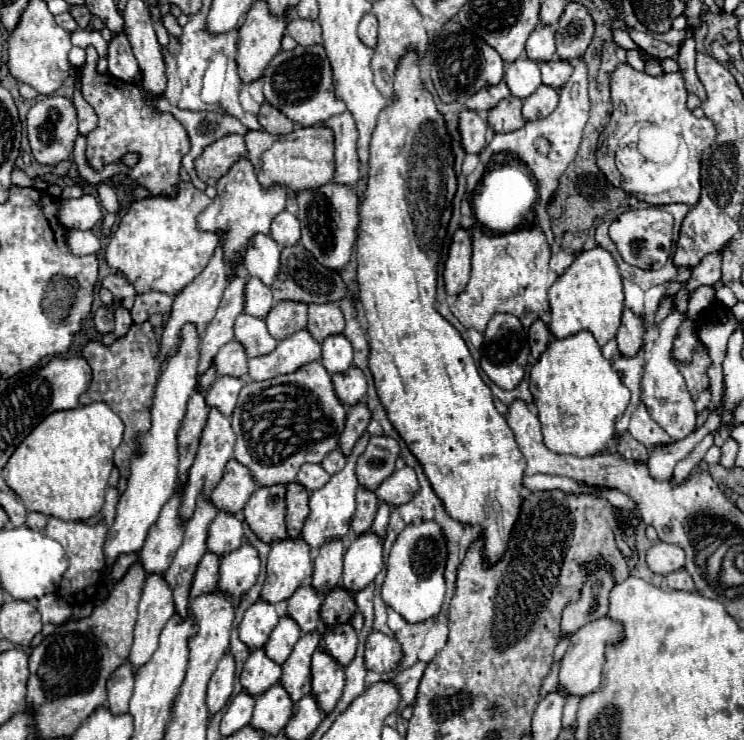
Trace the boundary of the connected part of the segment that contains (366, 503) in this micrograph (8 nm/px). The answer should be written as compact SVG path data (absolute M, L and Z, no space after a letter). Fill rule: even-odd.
M359 486L359 490L357 490L357 508L355 508L355 514L353 514L353 520L351 520L351 530L357 536L371 530L377 506L379 506L379 500L375 498L375 494Z

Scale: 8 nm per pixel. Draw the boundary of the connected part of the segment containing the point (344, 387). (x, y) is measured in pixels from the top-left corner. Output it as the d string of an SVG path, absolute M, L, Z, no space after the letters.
M351 366L347 372L333 376L333 388L343 406L355 406L365 400L367 382L359 368Z

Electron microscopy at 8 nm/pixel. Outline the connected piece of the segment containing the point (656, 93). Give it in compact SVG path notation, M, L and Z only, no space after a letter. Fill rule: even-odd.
M625 62L625 64L617 66L617 70L611 74L611 102L613 102L611 120L609 120L607 128L603 130L605 138L601 138L603 156L597 156L597 166L607 176L607 180L611 184L615 184L617 188L621 186L621 176L613 164L613 156L615 156L619 140L627 134L627 130L631 130L635 124L641 124L641 122L655 122L655 124L661 124L661 128L665 128L669 132L683 134L683 140L689 148L691 162L689 162L687 174L681 178L683 180L681 186L677 186L669 192L663 192L663 194L653 194L653 196L637 194L637 198L647 204L653 204L653 206L663 206L663 204L673 204L673 202L683 202L687 206L695 206L699 202L699 194L701 194L701 152L715 142L715 124L711 124L711 120L707 116L697 118L687 108L687 88L685 88L685 80L683 80L681 72L649 76L645 72L635 70L633 66L629 66Z

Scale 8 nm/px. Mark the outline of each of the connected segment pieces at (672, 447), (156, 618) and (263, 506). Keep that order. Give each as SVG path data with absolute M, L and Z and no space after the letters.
M723 402L709 414L707 422L699 428L695 428L689 436L685 436L683 440L675 440L671 442L669 446L665 446L663 450L653 450L649 454L649 470L651 470L651 476L655 480L667 480L673 476L673 468L679 460L687 458L691 454L691 450L707 436L711 434L713 430L717 430L721 426L721 416L723 416Z
M149 576L139 602L139 616L135 624L135 642L129 654L129 664L137 672L153 656L159 646L159 632L163 624L175 614L171 590L161 576Z
M285 486L257 488L245 504L245 522L263 542L287 540Z

